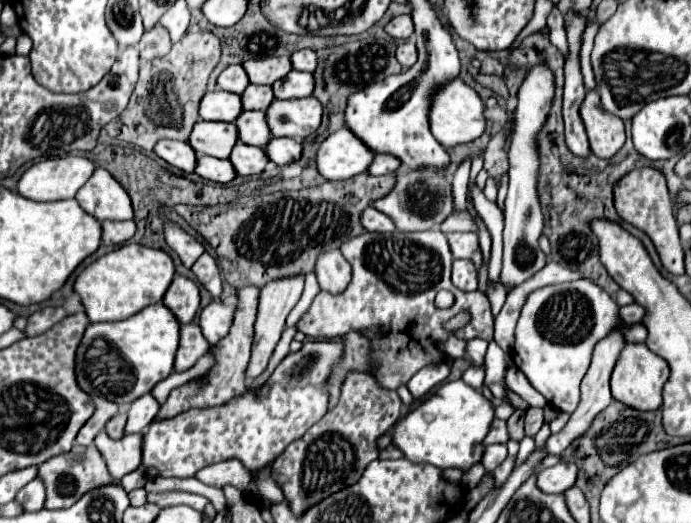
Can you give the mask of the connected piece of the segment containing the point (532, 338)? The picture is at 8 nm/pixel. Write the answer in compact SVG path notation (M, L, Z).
M591 280L543 286L533 290L521 308L515 328L513 360L553 408L571 414L577 408L579 384L587 374L595 344L617 330L629 344L639 344L647 338L647 328L643 324L625 324L619 316L617 302Z

